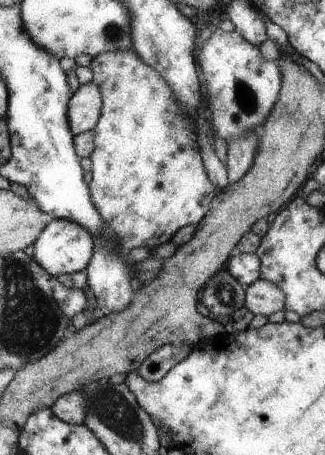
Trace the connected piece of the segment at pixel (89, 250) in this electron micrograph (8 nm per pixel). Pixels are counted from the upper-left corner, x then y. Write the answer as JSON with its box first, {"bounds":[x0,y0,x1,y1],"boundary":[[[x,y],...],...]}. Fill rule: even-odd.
{"bounds":[32,219,93,278],"boundary":[[[54,219],[42,231],[42,235],[33,244],[32,258],[43,268],[45,273],[54,278],[59,275],[71,275],[83,271],[93,257],[93,235],[82,225],[62,219]]]}

